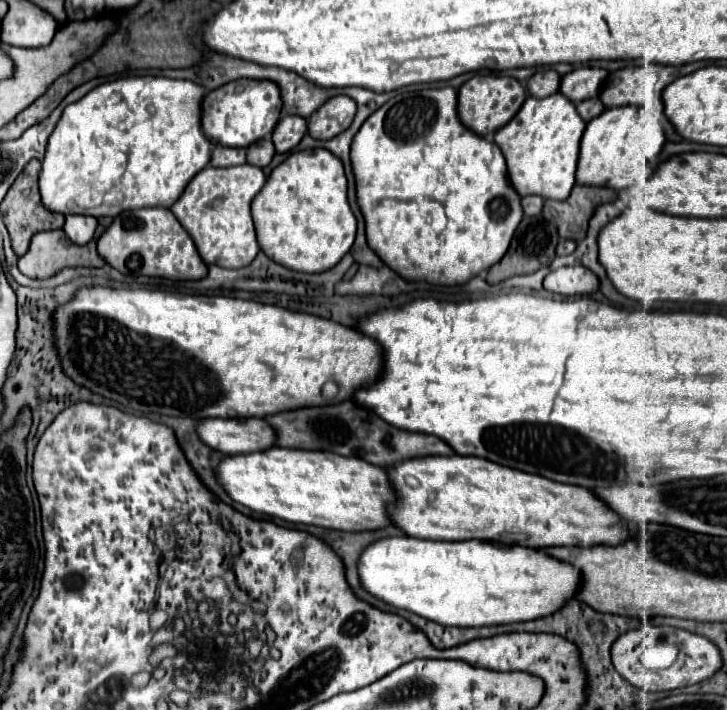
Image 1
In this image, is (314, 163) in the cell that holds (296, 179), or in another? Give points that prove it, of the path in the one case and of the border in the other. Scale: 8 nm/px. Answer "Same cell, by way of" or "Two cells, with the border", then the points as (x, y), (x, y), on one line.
Same cell, by way of (305, 168)

